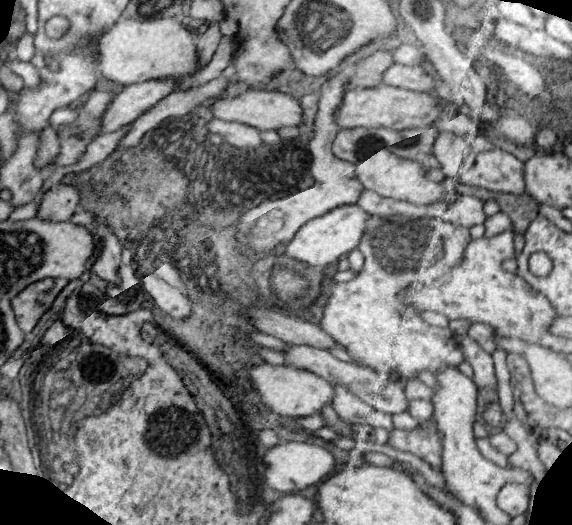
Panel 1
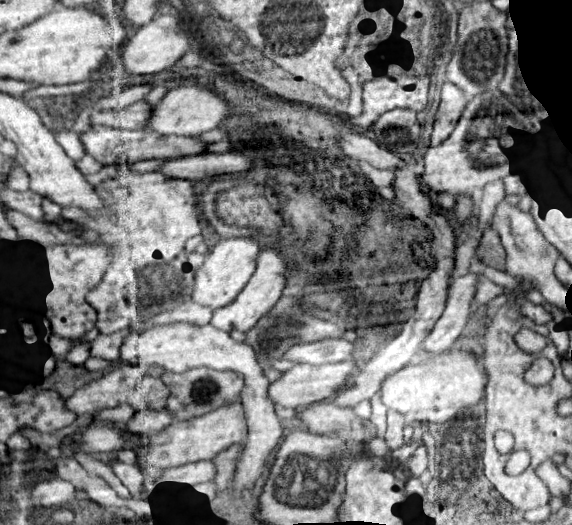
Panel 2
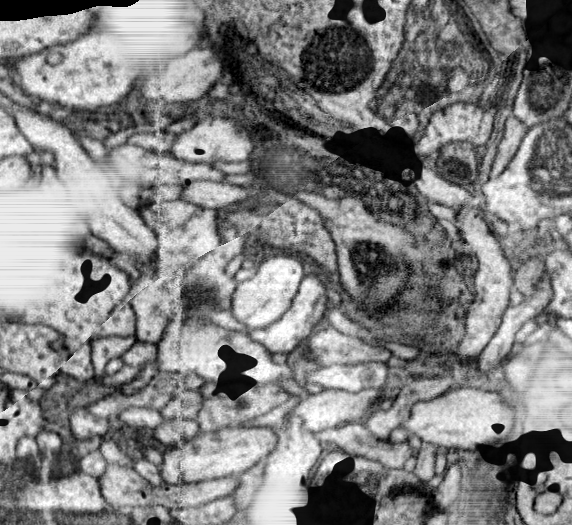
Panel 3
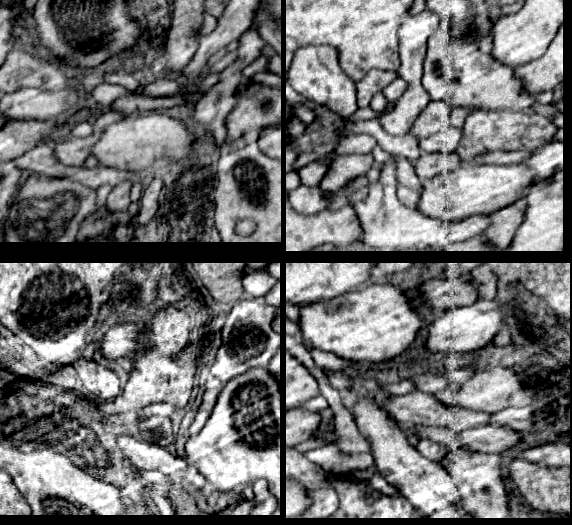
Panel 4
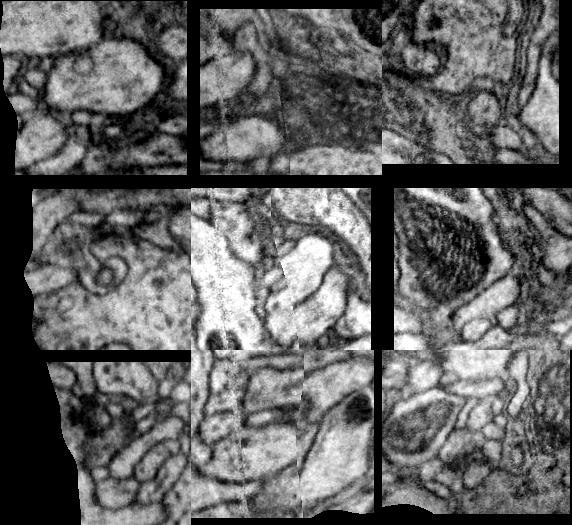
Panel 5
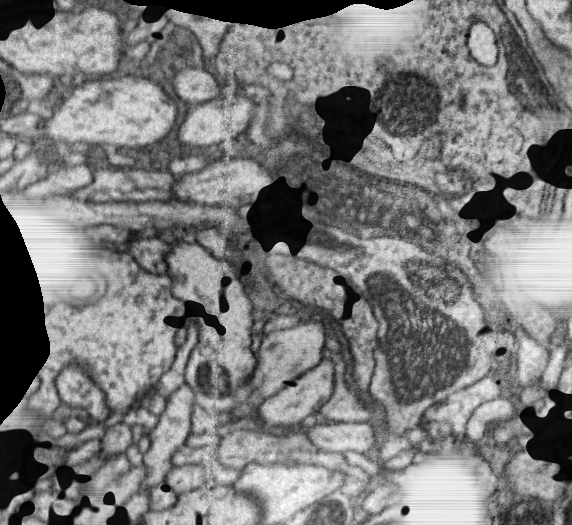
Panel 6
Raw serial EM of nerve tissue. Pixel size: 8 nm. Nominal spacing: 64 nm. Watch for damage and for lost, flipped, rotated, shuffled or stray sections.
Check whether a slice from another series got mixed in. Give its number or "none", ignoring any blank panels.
none

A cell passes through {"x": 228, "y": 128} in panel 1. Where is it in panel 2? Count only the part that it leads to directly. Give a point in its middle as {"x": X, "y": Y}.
{"x": 328, "y": 350}

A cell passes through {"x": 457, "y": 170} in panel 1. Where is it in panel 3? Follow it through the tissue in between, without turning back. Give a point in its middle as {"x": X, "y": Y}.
{"x": 187, "y": 406}

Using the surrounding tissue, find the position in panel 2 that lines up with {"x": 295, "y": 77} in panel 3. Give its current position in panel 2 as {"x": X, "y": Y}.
{"x": 250, "y": 43}

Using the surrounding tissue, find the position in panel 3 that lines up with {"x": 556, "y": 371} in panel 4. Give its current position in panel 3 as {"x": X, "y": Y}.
{"x": 262, "y": 124}

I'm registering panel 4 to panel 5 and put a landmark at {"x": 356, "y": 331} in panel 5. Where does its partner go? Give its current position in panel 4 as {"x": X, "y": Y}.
{"x": 8, "y": 86}

